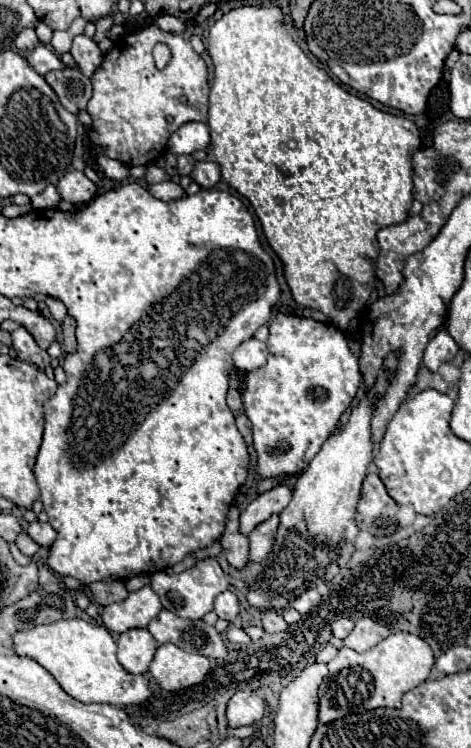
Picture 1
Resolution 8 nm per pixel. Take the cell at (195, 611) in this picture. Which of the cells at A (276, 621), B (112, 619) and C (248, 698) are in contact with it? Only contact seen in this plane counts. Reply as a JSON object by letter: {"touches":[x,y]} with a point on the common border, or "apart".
{"A":"apart","B":{"touches":[157,595]},"C":"apart"}

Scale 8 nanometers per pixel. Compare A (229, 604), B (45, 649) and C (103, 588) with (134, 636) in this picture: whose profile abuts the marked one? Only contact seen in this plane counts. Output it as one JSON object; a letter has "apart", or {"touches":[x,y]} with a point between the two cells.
{"A":"apart","B":{"touches":[120,663]},"C":"apart"}

